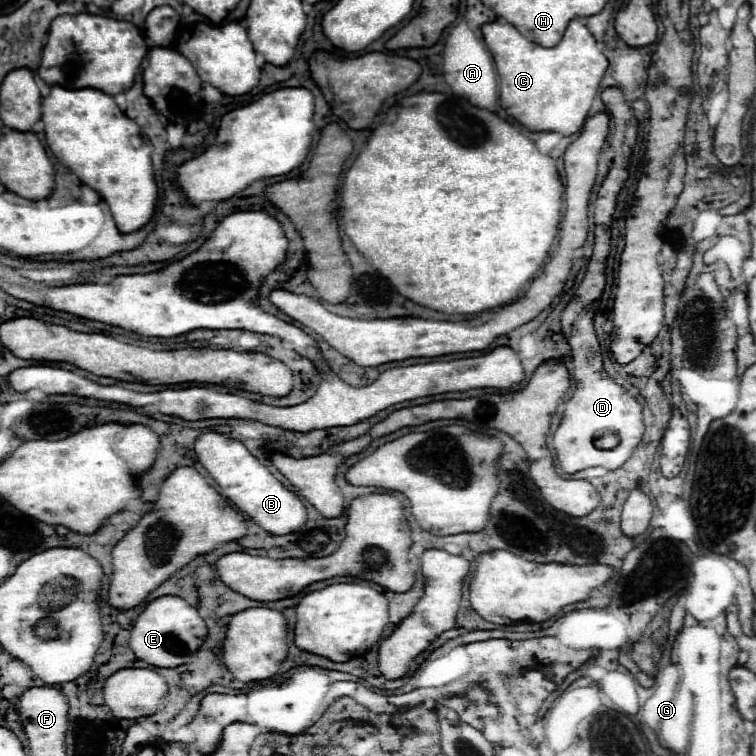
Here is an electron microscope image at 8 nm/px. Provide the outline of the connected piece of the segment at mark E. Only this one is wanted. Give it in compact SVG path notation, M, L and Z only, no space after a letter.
M160 596L152 600L138 616L132 628L130 648L136 658L144 660L154 668L176 668L186 664L188 656L198 652L198 648L206 640L206 634L208 628L194 606L190 606L184 598L178 596Z

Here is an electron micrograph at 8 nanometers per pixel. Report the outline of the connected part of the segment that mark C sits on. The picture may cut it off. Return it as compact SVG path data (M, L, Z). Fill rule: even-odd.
M500 20L484 24L482 34L500 74L500 104L508 110L506 114L530 132L550 130L564 136L580 132L608 68L608 60L600 52L584 20L572 20L564 38L554 48L544 48L526 40L512 24Z

